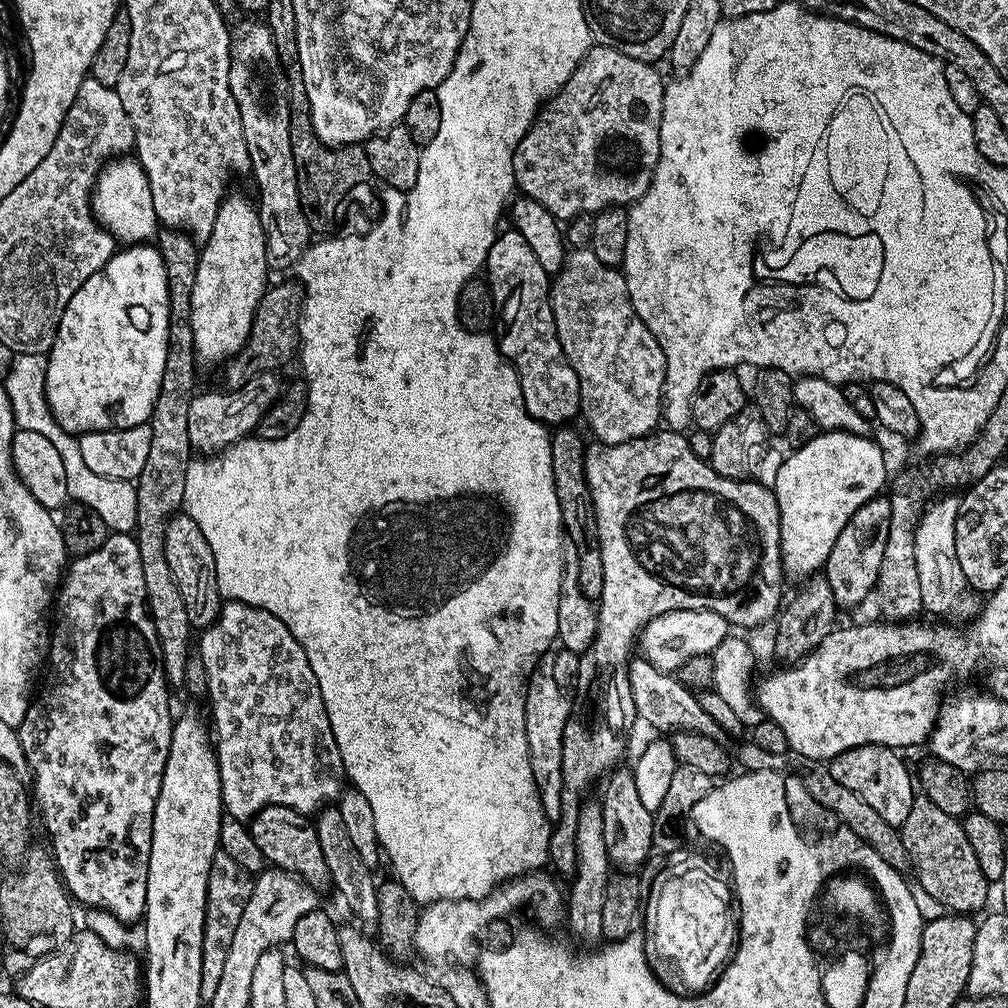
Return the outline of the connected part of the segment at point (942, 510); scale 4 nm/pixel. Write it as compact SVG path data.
M942 498L932 501L923 509L920 521L913 533L915 538L915 562L918 567L918 582L921 583L922 610L932 614L950 611L967 591L967 580L959 565L956 542L956 519L960 513L960 500Z

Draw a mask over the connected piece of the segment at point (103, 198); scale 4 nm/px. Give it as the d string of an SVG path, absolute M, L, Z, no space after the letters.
M113 158L96 175L96 185L92 187L92 214L101 228L105 228L111 239L124 246L147 244L158 236L158 221L154 214L154 194L150 194L150 182L135 158Z

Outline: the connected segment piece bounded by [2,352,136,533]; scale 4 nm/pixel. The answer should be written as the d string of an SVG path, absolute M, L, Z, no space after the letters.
M15 353L10 362L10 368L2 376L2 387L10 398L10 410L14 414L14 422L19 430L34 430L34 434L42 434L58 449L62 458L62 467L66 473L66 490L69 501L90 506L94 514L108 520L108 531L128 532L136 526L136 485L130 480L111 480L102 478L102 474L94 474L94 470L86 467L82 458L82 446L79 439L71 432L62 430L50 410L46 400L46 366L48 358L45 353L26 354Z

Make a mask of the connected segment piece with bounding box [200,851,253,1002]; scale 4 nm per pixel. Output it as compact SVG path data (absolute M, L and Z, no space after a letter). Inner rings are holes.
M217 851L212 859L208 875L208 901L204 915L204 949L202 950L202 986L200 999L207 1002L214 998L214 990L218 990L218 978L222 978L222 965L226 962L226 954L230 954L230 942L234 938L234 930L238 930L238 921L242 918L242 910L246 910L246 902L252 893L253 877L230 854Z

